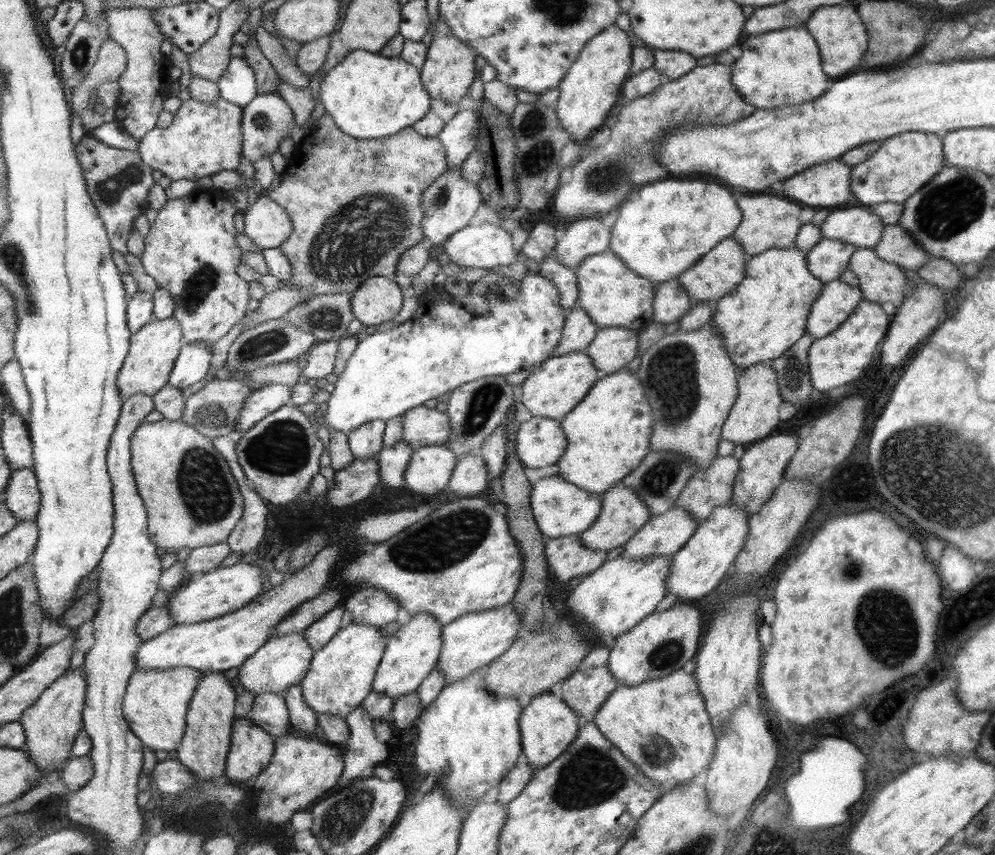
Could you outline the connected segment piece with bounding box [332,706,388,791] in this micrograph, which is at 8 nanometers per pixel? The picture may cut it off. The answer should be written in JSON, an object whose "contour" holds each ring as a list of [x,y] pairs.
{"contour":[[[361,706],[352,710],[345,719],[350,731],[347,743],[342,747],[345,767],[332,791],[352,779],[372,776],[374,768],[388,758],[388,744],[380,743],[376,738],[373,719]]]}

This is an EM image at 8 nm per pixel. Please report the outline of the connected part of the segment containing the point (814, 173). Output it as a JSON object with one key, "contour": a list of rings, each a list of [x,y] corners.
{"contour":[[[833,159],[801,171],[796,175],[783,181],[783,191],[780,194],[792,202],[798,202],[802,206],[816,209],[833,210],[836,206],[846,206],[854,198],[850,188],[852,167],[846,165],[842,160]]]}

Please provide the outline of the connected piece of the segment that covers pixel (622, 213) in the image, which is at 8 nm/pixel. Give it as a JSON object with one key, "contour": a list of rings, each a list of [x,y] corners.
{"contour":[[[704,178],[652,182],[640,192],[632,192],[630,198],[620,205],[618,218],[611,228],[609,250],[636,275],[659,285],[678,278],[690,269],[720,241],[730,237],[741,220],[741,210],[734,196],[722,184]]]}

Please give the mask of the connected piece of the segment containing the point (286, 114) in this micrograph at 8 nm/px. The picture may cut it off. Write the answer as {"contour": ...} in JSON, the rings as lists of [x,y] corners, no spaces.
{"contour":[[[277,93],[257,94],[244,108],[242,119],[243,155],[246,160],[254,162],[272,157],[278,151],[278,145],[284,136],[292,136],[296,147],[308,134],[309,122],[296,122],[292,109]]]}

